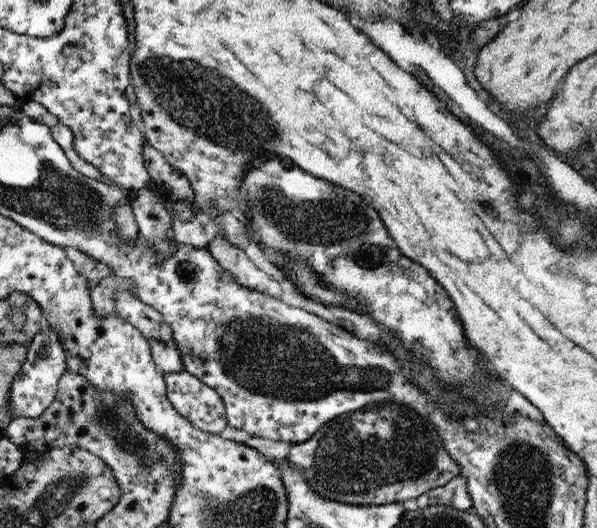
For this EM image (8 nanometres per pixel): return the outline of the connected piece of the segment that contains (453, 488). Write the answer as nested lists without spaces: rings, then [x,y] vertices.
[[[455,477],[445,486],[434,488],[422,496],[416,498],[418,508],[426,506],[452,506],[458,510],[469,510],[473,506],[473,500],[468,493],[465,478]]]

